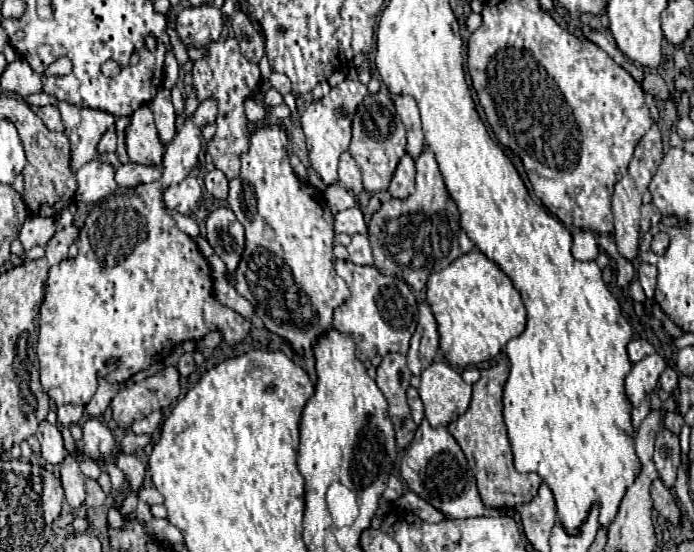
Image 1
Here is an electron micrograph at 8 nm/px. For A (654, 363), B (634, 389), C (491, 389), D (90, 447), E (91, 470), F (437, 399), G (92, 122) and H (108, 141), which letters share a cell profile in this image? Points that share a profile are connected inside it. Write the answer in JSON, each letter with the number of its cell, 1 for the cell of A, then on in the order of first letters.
{"A":1,"B":1,"C":2,"D":3,"E":4,"F":5,"G":6,"H":7}

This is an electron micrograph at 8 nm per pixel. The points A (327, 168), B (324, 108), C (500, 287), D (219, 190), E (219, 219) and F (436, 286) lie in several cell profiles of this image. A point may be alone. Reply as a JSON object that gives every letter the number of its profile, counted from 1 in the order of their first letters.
{"A":1,"B":1,"C":2,"D":3,"E":4,"F":2}

